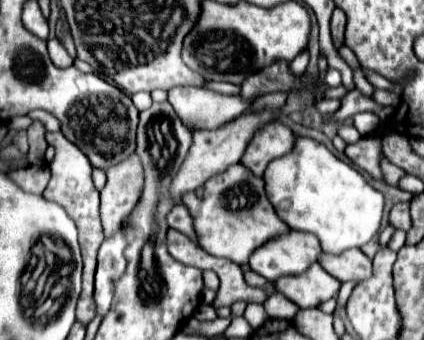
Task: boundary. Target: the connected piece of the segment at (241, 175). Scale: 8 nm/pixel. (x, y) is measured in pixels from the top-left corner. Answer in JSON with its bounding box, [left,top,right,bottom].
[182,165,290,265]

